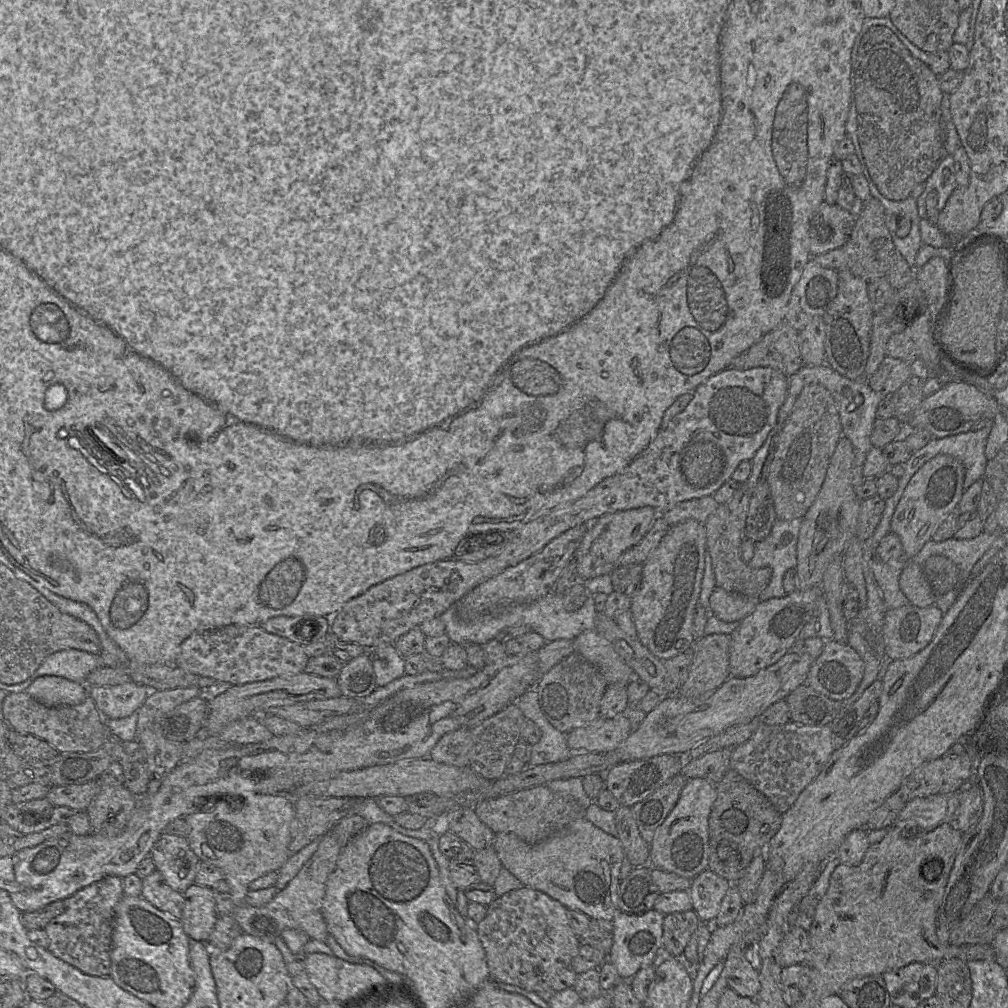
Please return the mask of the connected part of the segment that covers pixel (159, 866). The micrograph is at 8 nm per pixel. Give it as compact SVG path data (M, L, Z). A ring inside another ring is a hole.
M162 833L152 848L151 857L156 870L161 873L166 883L175 891L183 893L194 884L201 861L190 848L186 837Z

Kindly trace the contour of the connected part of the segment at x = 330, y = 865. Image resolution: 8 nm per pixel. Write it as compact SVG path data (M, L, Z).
M330 832L326 833L313 856L303 865L287 886L278 891L266 905L253 907L246 902L237 905L231 893L215 892L218 916L232 916L240 925L243 933L268 942L274 942L286 929L302 930L310 939L325 942L328 930L322 915L322 901L327 879L335 868L340 852L341 847L336 838Z

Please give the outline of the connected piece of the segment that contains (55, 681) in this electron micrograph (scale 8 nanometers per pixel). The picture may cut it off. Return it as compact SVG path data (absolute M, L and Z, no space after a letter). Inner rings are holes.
M50 675L40 676L25 691L48 707L78 705L89 696L85 684Z

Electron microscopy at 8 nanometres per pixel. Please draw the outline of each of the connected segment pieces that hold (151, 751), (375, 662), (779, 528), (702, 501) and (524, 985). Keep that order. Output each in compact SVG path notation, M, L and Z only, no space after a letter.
M197 686L179 687L171 690L151 690L139 708L136 726L136 740L146 752L146 764L149 771L149 783L146 794L155 794L166 776L183 761L183 745L166 739L161 732L161 720L180 704L203 695Z
M393 644L366 648L372 662L377 687L383 687L405 675L405 658Z
M776 518L768 536L754 544L753 558L747 562L751 568L769 567L771 578L762 590L760 601L786 595L783 577L787 570L797 566L797 540L802 518L781 520Z
M704 496L682 501L659 515L662 515L670 529L675 524L690 519L705 523L718 505L713 496Z
M522 887L496 897L476 931L485 951L489 979L530 992L552 989L552 979L570 963L581 945L570 925L568 909L547 894Z

